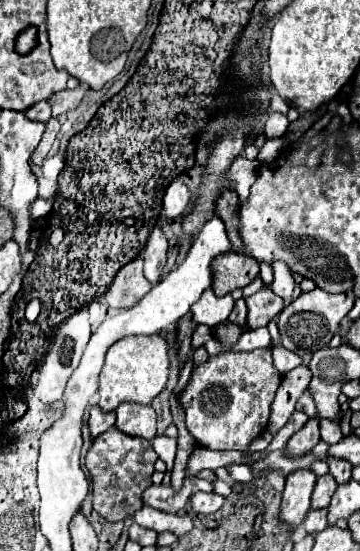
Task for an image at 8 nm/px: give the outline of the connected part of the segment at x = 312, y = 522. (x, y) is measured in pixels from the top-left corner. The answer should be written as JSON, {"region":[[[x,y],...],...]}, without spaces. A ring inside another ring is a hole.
{"region":[[[318,509],[318,511],[310,511],[308,515],[306,515],[306,519],[304,519],[304,529],[306,529],[306,533],[312,533],[312,535],[316,535],[316,533],[320,533],[320,531],[324,531],[328,525],[326,525],[326,509]]]}

